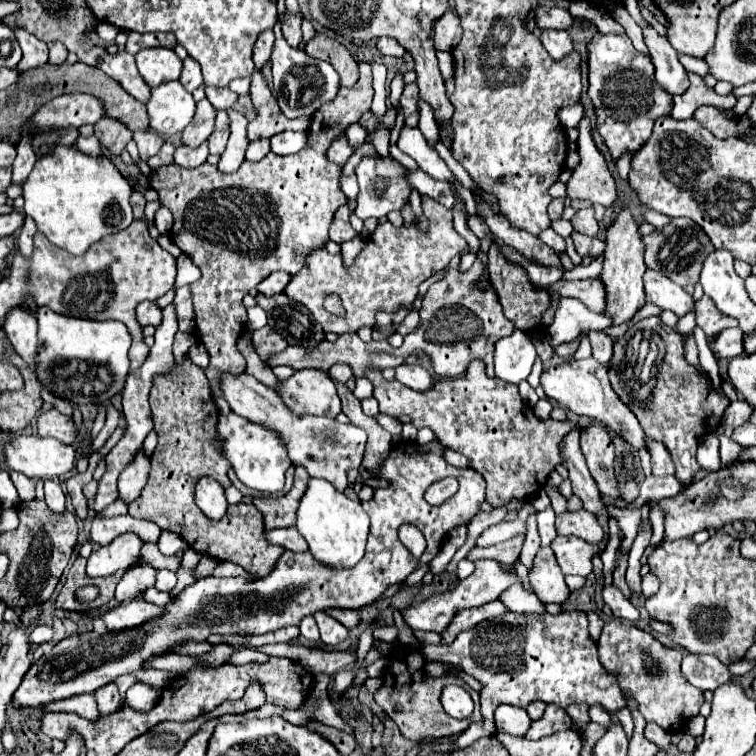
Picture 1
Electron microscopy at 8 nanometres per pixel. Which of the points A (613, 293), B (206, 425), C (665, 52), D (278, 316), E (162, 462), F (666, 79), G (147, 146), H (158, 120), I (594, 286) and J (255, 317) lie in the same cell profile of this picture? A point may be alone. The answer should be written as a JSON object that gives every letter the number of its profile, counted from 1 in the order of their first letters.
{"A":1,"B":2,"C":3,"D":4,"E":2,"F":3,"G":5,"H":6,"I":7,"J":8}

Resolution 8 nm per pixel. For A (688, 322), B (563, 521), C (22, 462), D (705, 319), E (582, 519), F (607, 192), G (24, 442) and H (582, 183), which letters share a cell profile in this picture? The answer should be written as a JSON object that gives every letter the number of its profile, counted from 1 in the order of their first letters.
{"A":1,"B":2,"C":3,"D":4,"E":2,"F":5,"G":3,"H":5}

